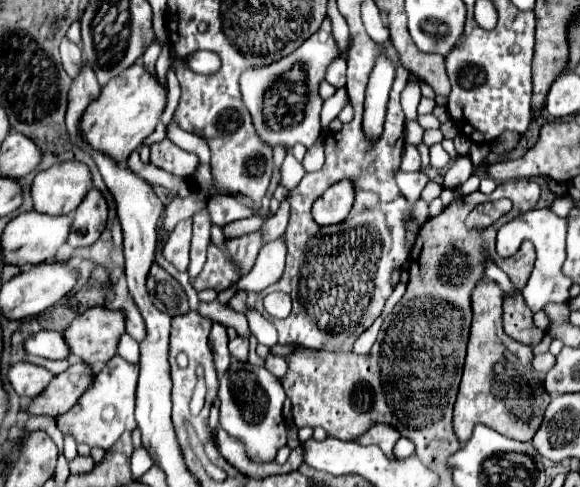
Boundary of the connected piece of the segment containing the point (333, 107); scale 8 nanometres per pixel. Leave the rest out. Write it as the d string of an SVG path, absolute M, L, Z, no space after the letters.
M339 88L335 92L335 96L331 96L329 100L325 100L323 104L323 112L321 112L321 132L325 134L327 132L327 124L337 118L337 114L343 110L343 106L349 102L349 96L347 96L347 90L345 88Z

